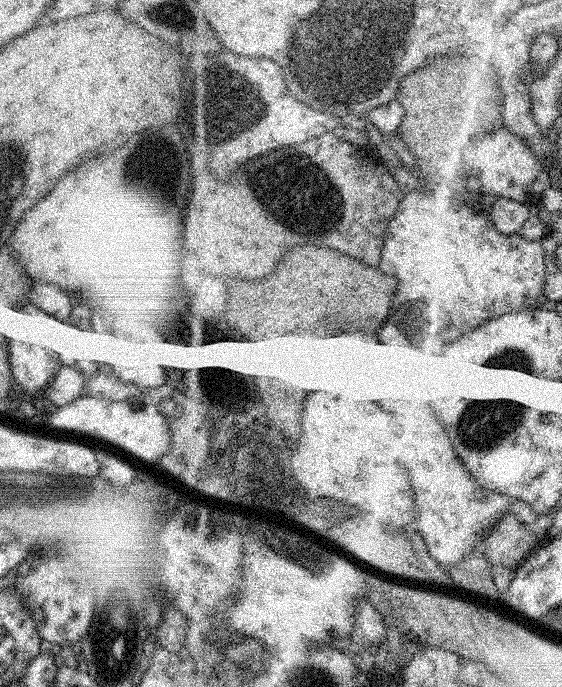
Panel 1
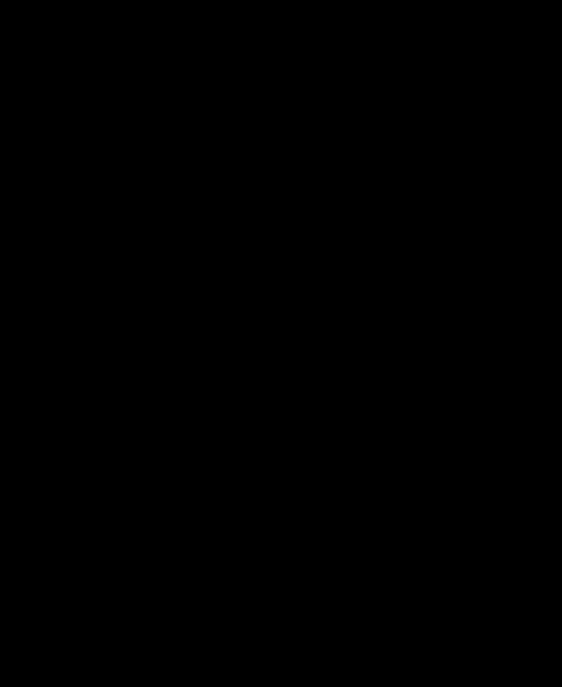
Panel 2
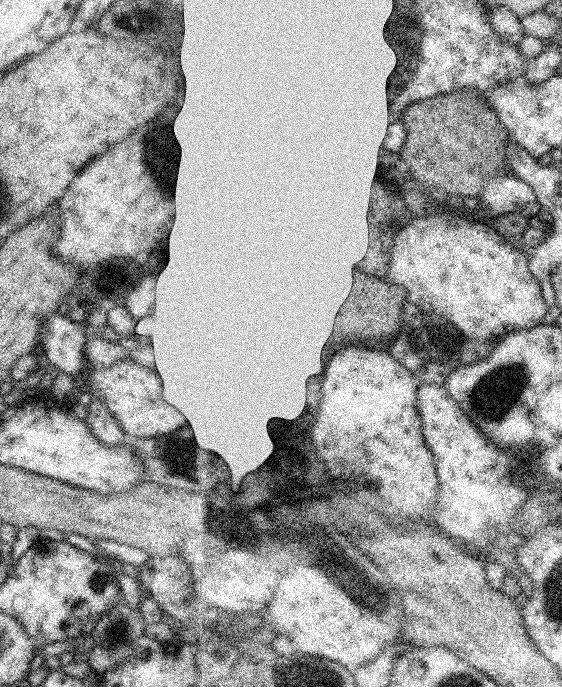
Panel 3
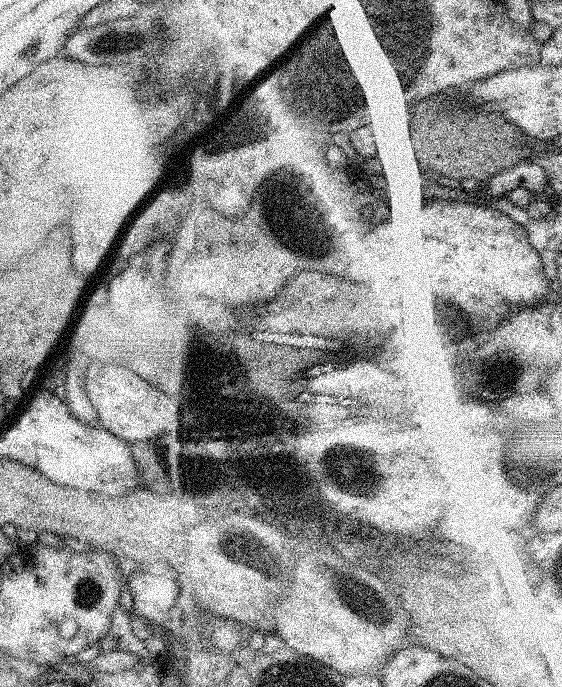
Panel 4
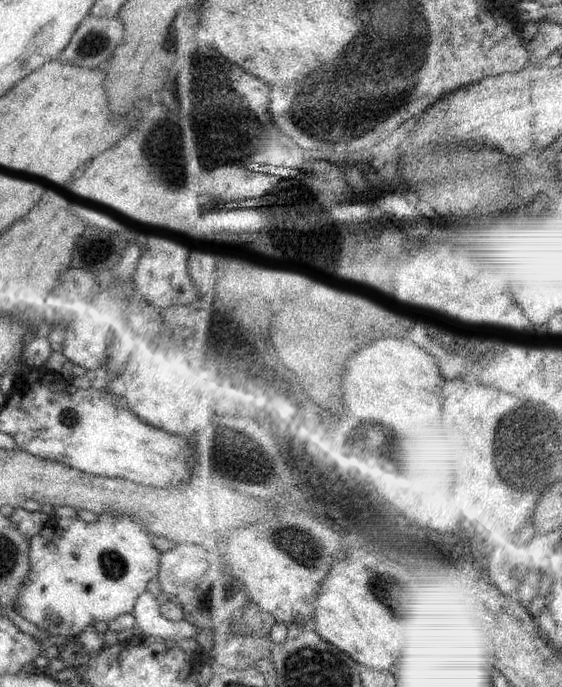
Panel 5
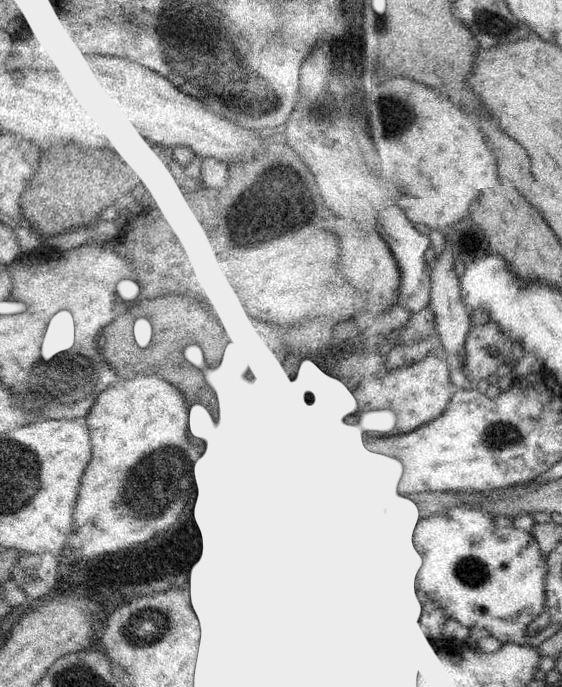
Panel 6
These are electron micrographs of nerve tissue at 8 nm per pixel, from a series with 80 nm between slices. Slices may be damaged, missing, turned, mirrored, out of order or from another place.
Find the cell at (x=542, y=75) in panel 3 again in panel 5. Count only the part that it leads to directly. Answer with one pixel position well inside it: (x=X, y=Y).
(x=550, y=38)

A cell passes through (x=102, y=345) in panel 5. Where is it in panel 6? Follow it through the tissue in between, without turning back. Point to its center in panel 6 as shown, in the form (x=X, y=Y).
(x=484, y=351)

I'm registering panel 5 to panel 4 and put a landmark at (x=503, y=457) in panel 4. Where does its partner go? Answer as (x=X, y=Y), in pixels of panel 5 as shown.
(x=493, y=445)

